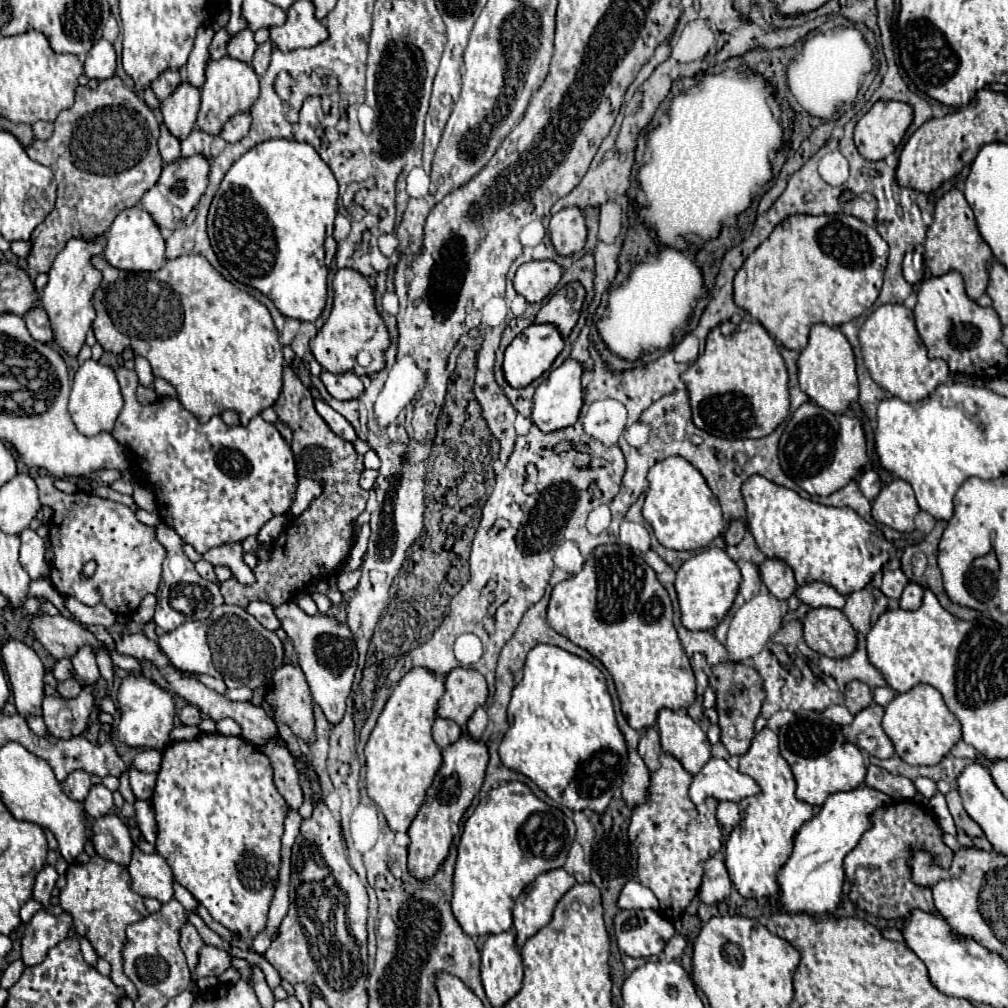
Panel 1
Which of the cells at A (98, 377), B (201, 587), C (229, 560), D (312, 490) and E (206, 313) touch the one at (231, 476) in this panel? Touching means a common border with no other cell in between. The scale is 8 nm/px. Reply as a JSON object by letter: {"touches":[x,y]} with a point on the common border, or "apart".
{"A":{"touches":[121,395]},"B":{"touches":[173,529]},"C":{"touches":[222,545]},"D":{"touches":[293,496]},"E":{"touches":[193,413]}}

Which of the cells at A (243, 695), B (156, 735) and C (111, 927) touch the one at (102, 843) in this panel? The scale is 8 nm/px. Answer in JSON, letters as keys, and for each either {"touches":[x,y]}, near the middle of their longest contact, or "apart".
{"A":"apart","B":"apart","C":{"touches":[111,860]}}

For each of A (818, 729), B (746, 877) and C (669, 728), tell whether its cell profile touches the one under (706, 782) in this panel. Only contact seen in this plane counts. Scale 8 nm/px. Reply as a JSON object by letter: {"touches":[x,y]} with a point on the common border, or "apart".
{"A":"apart","B":{"touches":[755,783]},"C":{"touches":[702,767]}}

